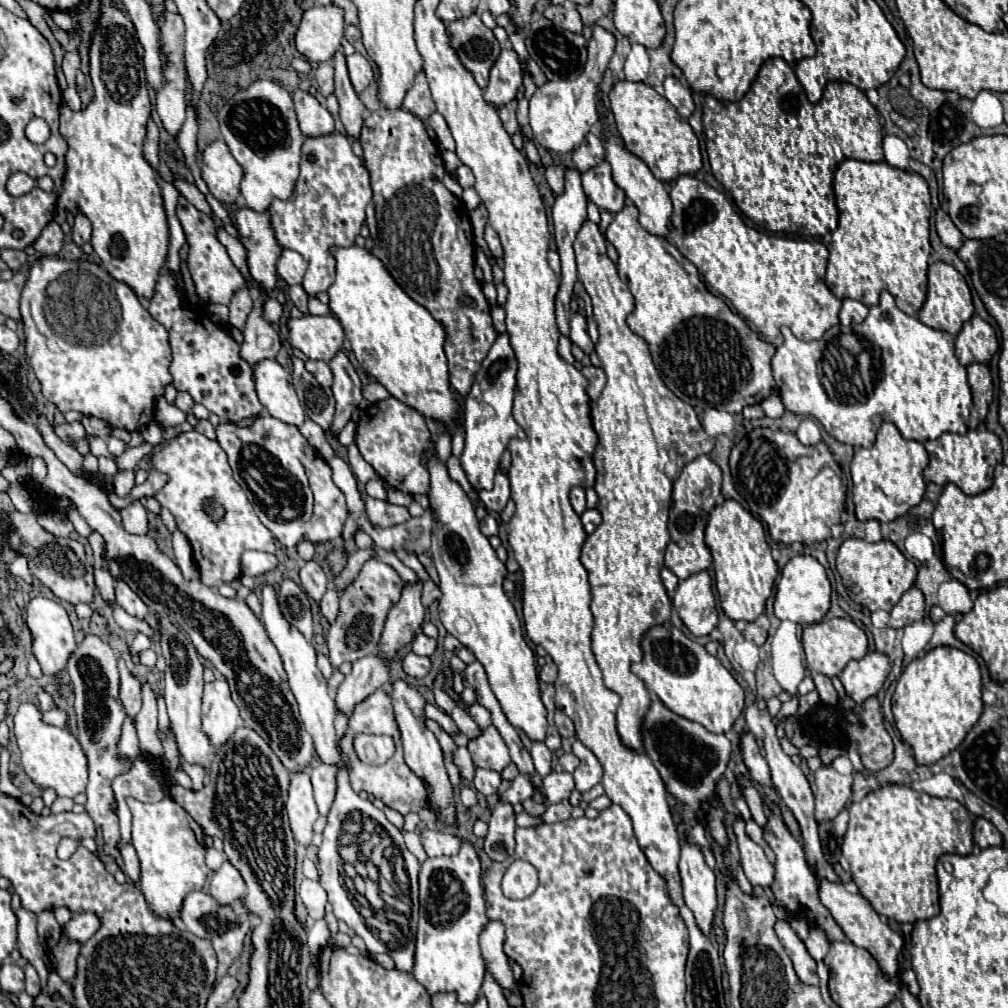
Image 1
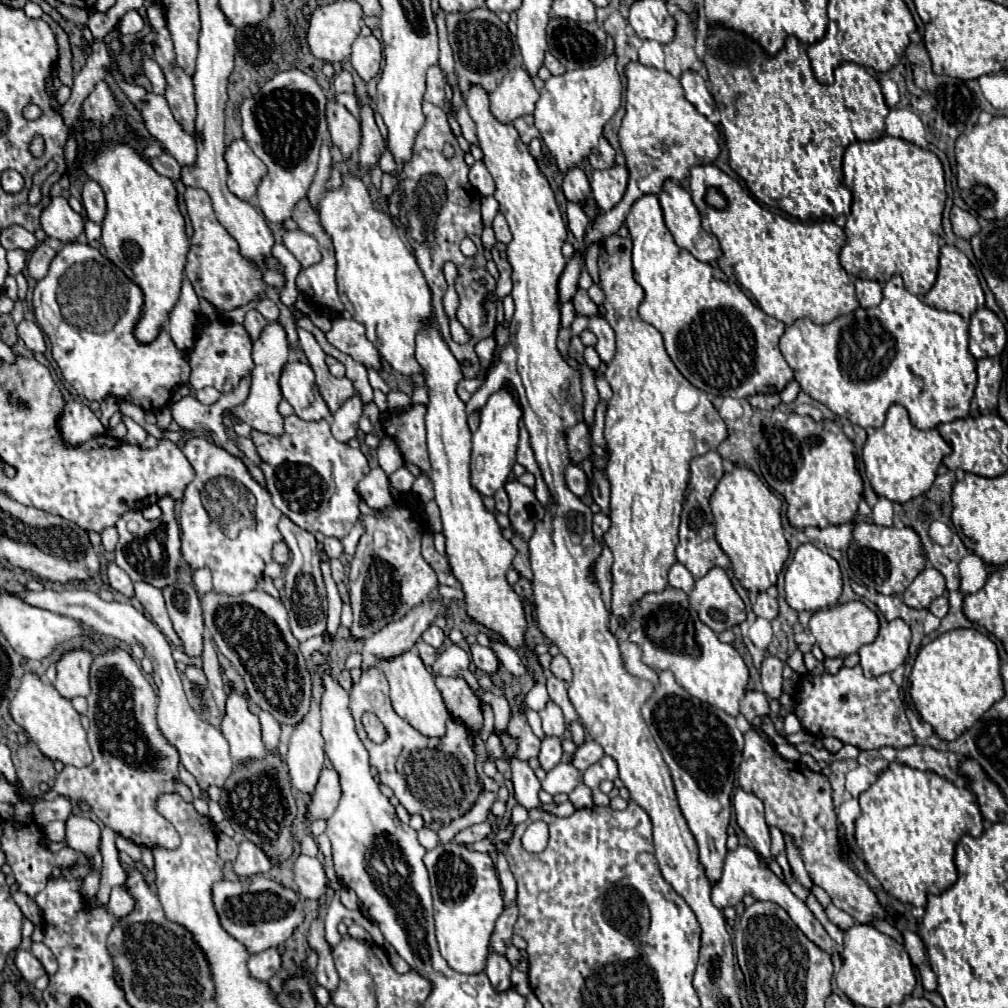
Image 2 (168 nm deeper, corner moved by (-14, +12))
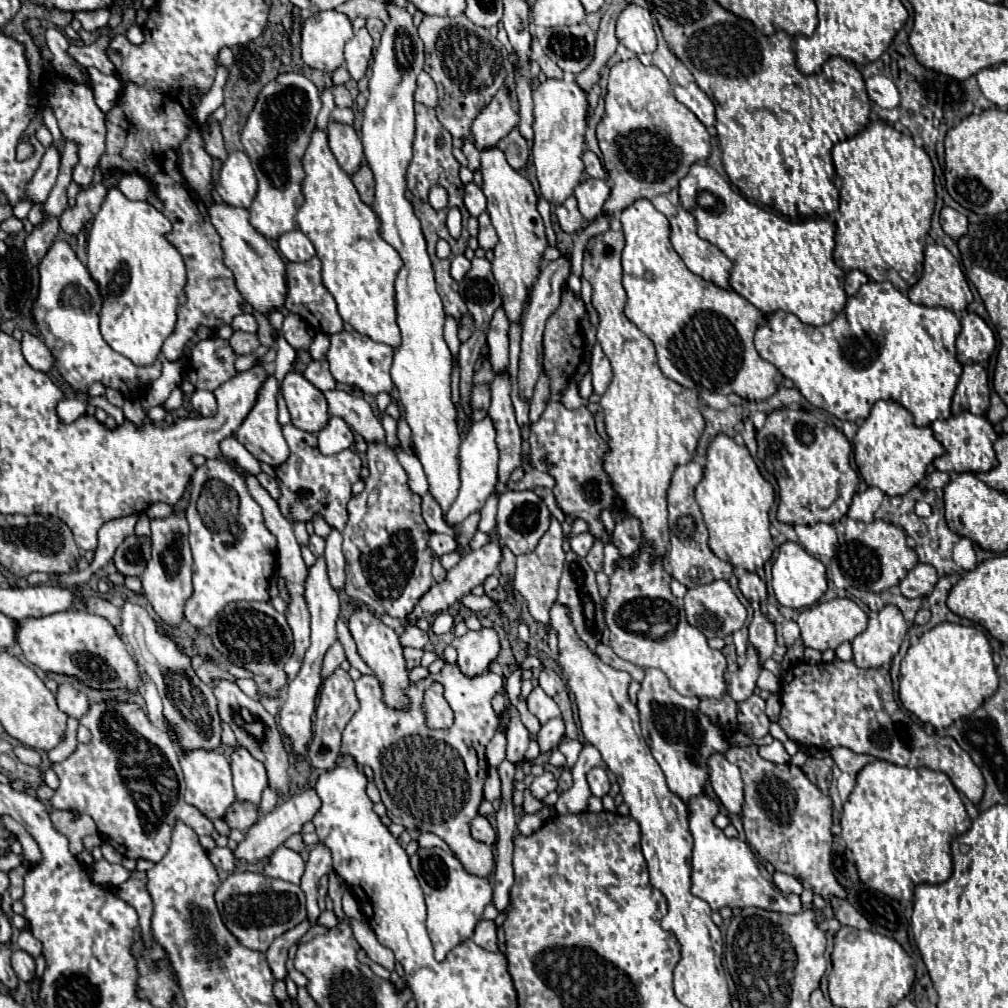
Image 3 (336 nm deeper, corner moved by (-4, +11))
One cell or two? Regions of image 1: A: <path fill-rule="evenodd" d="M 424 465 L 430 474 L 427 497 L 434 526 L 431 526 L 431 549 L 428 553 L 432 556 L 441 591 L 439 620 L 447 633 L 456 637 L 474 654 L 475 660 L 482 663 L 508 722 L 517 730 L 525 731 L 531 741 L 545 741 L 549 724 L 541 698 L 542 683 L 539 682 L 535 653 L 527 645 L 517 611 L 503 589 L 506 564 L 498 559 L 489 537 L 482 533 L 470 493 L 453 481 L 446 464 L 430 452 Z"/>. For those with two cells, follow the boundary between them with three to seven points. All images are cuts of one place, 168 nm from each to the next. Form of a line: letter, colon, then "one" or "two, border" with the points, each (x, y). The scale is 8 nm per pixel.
A: one

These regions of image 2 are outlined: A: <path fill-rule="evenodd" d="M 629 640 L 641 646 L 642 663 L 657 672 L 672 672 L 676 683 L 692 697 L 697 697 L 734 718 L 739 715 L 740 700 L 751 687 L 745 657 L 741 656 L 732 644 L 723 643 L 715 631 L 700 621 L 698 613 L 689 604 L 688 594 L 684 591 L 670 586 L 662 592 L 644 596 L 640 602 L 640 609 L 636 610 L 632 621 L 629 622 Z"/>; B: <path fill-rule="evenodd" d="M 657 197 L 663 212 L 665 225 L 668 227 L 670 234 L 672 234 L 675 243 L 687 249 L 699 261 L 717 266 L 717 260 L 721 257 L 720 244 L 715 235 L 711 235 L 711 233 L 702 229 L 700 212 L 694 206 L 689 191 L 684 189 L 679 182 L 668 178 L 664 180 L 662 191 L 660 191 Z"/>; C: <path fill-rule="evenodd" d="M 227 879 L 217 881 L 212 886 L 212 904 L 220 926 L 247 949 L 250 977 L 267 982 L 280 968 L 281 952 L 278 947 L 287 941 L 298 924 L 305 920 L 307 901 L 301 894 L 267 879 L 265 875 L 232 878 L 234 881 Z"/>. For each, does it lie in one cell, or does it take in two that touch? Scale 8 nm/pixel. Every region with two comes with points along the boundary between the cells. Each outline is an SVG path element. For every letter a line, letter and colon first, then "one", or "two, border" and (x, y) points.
A: one
B: one
C: two, border (277, 947), (265, 948), (249, 956)

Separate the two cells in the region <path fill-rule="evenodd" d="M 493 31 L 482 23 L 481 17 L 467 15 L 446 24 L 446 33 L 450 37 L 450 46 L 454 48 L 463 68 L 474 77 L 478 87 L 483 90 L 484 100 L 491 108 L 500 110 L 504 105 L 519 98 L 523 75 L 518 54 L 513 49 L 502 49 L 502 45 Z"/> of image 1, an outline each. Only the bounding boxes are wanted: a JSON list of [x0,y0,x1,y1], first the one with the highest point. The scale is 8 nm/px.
[[446,14,503,90],[483,49,523,110]]

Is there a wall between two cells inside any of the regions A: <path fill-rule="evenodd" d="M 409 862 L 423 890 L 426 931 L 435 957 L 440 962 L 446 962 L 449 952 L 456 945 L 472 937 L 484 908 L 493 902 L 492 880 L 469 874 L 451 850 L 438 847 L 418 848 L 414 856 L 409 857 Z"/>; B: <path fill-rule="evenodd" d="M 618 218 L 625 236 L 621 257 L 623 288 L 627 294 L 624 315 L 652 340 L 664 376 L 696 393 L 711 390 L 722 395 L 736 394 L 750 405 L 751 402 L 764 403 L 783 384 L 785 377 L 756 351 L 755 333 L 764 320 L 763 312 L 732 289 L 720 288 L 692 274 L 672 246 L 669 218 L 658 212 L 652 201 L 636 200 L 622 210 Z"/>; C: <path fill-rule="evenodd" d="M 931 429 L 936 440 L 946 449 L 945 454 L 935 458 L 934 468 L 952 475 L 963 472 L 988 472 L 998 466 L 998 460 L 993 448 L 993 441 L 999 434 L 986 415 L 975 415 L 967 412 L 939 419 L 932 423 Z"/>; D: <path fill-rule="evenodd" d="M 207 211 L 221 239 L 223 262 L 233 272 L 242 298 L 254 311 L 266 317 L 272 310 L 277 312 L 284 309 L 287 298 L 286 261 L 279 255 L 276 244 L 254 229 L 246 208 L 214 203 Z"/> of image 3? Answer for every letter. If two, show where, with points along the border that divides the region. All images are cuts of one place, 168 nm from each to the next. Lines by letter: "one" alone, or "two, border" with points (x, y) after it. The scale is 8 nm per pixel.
A: one
B: one
C: one
D: one

